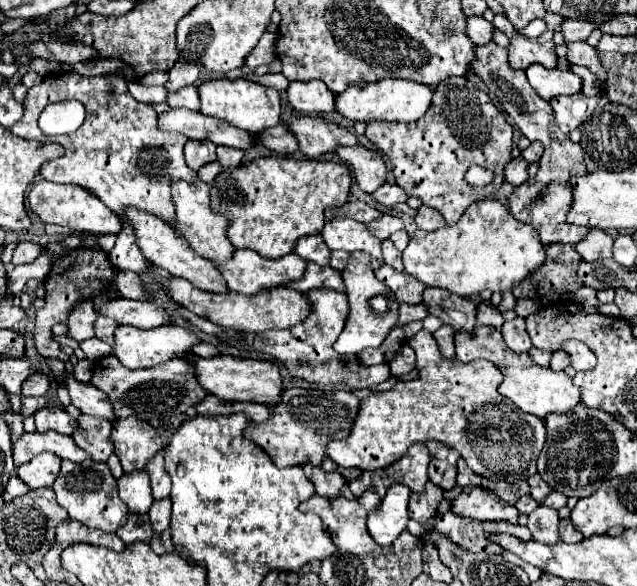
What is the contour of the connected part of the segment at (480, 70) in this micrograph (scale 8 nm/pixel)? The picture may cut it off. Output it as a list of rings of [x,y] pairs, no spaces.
[[[489,42],[485,46],[475,46],[475,62],[469,64],[471,72],[479,76],[485,86],[495,94],[501,108],[511,116],[511,120],[517,124],[517,128],[527,136],[531,142],[541,142],[545,148],[545,154],[539,162],[539,172],[535,178],[529,178],[525,184],[517,186],[515,192],[509,198],[509,210],[511,214],[525,224],[531,224],[537,232],[543,244],[551,242],[563,242],[563,244],[577,244],[583,238],[583,232],[589,228],[575,228],[573,224],[565,222],[567,208],[571,204],[571,186],[567,180],[571,176],[583,176],[587,174],[587,168],[583,164],[583,150],[579,144],[573,144],[567,134],[559,130],[555,124],[555,116],[551,112],[551,106],[547,100],[543,100],[527,82],[525,70],[515,70],[507,62],[507,48],[497,46],[495,42]]]

